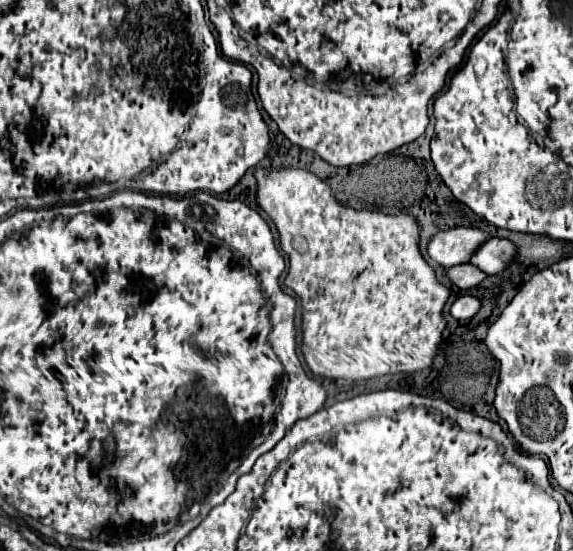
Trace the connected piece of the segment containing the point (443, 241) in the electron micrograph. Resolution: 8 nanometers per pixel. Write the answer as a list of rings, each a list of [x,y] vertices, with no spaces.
[[[454,227],[448,231],[438,231],[428,241],[428,255],[442,267],[452,267],[468,263],[470,255],[484,243],[490,235],[472,227]]]

